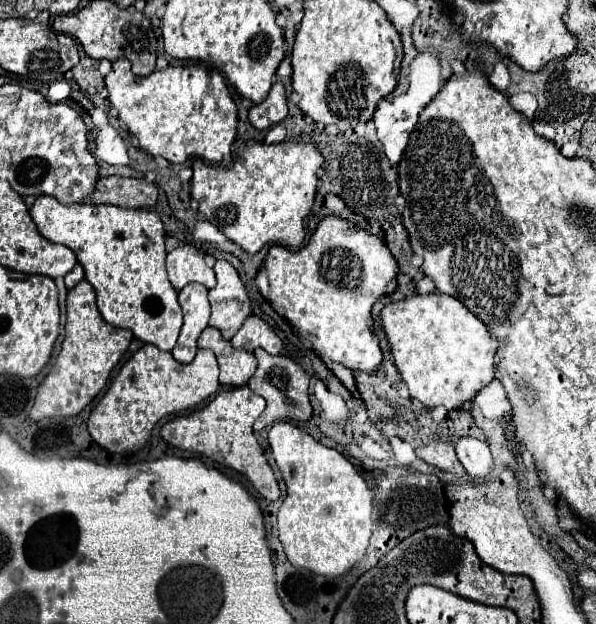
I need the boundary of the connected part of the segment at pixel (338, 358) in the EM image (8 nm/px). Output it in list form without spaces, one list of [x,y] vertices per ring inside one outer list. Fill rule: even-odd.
[[[330,215],[318,223],[302,249],[290,251],[272,245],[264,269],[270,281],[268,301],[272,309],[296,325],[322,359],[342,363],[352,371],[372,373],[378,369],[382,351],[372,329],[370,309],[398,273],[396,259],[384,239],[348,219]]]

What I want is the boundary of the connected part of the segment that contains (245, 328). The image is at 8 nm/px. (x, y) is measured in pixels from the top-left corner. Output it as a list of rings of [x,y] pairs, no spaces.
[[[250,315],[244,321],[244,325],[232,337],[230,343],[236,349],[244,349],[244,351],[254,351],[256,347],[262,347],[270,355],[278,355],[280,349],[282,349],[282,339],[272,331],[272,327],[268,323],[264,323],[256,315]]]

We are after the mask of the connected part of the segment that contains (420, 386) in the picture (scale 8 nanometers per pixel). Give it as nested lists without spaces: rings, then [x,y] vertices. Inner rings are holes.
[[[416,293],[402,301],[388,303],[380,317],[394,355],[394,365],[404,377],[410,397],[424,407],[434,409],[444,405],[448,411],[460,409],[494,379],[498,343],[488,327],[458,299],[442,293]]]

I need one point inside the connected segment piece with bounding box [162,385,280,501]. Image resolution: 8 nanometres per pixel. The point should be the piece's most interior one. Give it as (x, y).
(222, 430)

